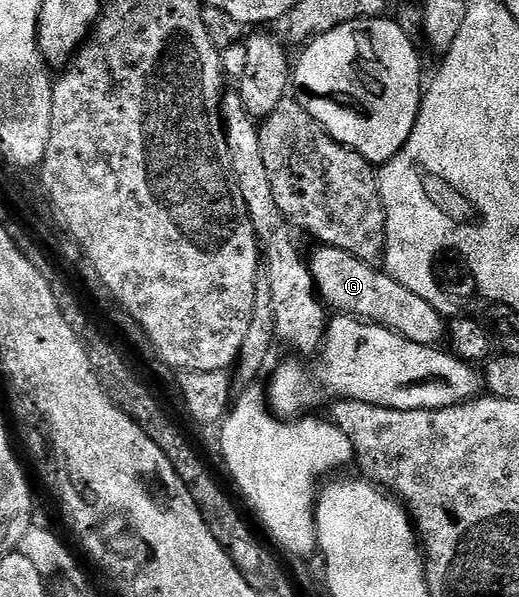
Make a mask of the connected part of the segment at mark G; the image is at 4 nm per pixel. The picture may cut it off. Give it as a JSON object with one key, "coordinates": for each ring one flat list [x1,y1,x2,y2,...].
{"coordinates":[[317,246,313,256,311,252,311,267,317,289,330,309,382,324,419,346,435,348,446,343,447,320,442,312,380,267,328,246]]}

